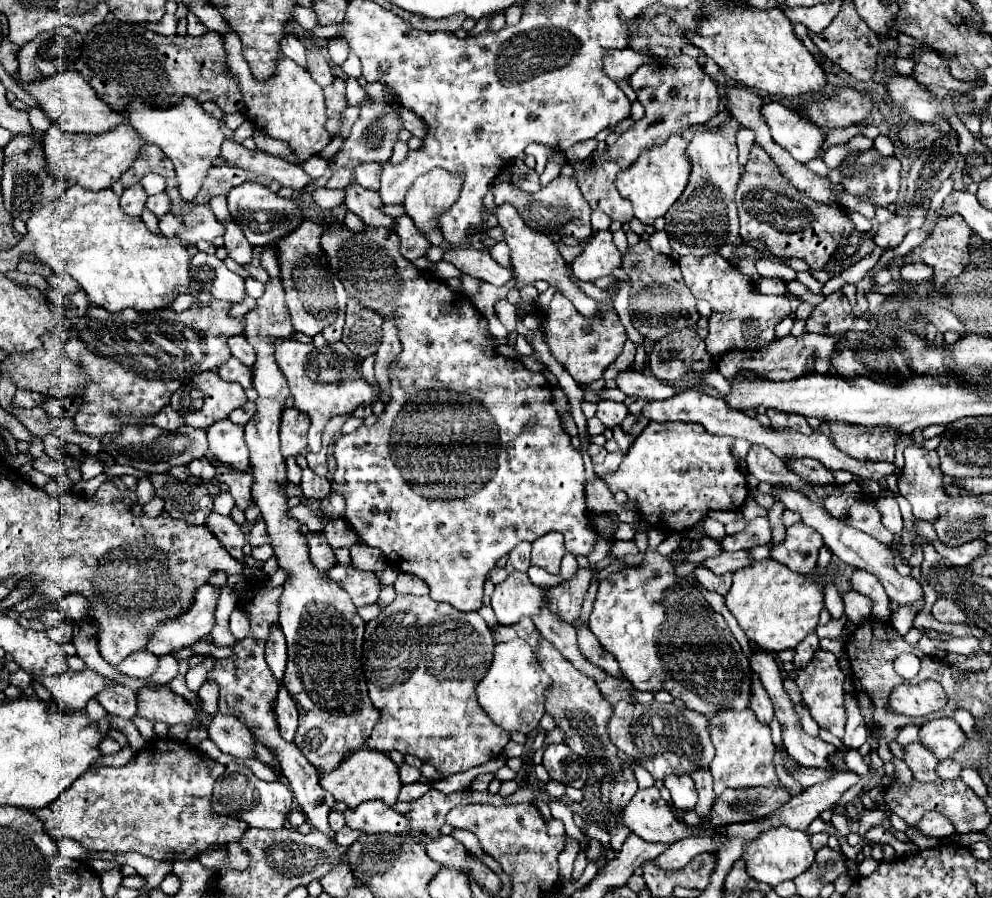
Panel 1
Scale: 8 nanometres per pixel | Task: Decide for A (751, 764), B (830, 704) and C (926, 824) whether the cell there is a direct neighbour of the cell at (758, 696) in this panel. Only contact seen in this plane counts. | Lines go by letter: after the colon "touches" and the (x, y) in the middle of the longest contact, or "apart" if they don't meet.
A: touches (757, 716)
B: apart
C: apart

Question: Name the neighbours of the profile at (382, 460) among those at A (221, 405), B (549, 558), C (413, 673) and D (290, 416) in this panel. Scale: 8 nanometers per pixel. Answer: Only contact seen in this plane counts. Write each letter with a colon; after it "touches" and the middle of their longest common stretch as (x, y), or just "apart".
A: apart
B: touches (553, 531)
C: touches (451, 605)
D: apart

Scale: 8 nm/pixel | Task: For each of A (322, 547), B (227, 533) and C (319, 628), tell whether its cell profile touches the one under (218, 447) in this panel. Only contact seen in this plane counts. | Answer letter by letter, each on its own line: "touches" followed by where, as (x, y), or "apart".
A: apart
B: apart
C: touches (247, 449)

